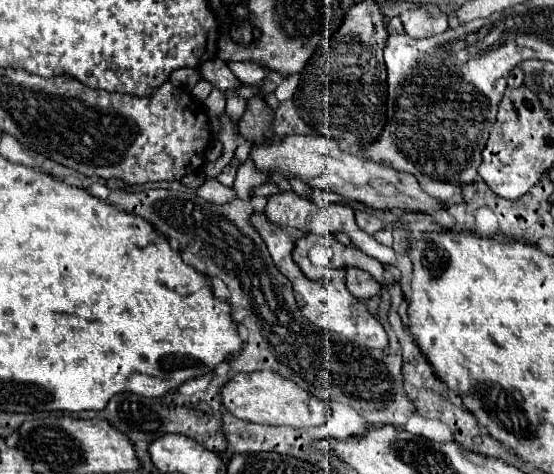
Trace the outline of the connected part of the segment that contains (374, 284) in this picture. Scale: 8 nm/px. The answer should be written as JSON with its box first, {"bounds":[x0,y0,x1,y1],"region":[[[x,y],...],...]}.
{"bounds":[344,267,380,299],"region":[[[344,267],[344,269],[346,269],[346,287],[354,297],[368,299],[378,295],[380,283],[368,271],[362,271],[358,267]]]}

